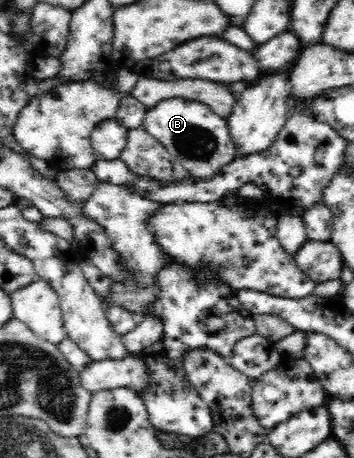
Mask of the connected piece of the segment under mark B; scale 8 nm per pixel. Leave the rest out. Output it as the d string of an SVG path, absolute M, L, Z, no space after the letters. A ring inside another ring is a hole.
M170 98L158 102L153 108L147 110L141 129L156 138L174 159L178 159L180 163L186 166L189 176L194 177L194 179L213 179L216 175L219 175L222 167L226 167L237 159L227 120L216 115L208 104L196 100Z

